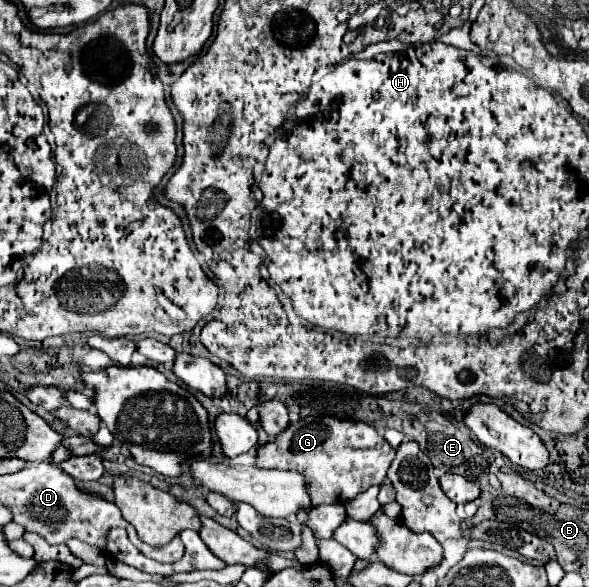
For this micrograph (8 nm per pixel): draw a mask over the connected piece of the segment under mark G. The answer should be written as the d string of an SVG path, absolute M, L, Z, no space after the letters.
M307 415L287 425L275 441L257 447L257 467L263 469L293 469L305 477L313 505L345 503L371 485L381 485L395 457L395 449L375 431L375 427L337 419L333 415Z

